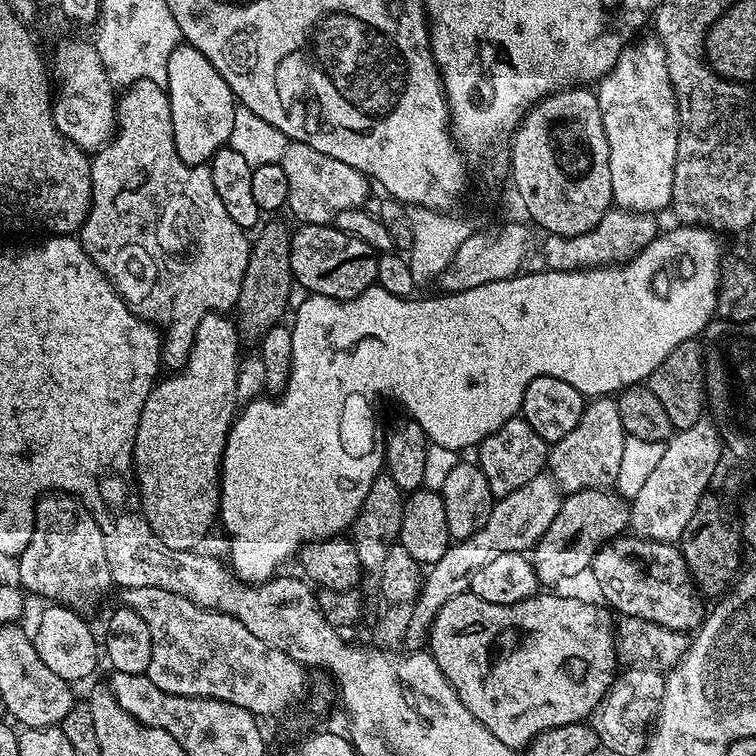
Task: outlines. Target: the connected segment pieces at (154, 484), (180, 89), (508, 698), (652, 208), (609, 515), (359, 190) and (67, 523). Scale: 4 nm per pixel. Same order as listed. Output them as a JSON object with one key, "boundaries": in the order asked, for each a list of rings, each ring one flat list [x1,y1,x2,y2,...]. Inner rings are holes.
{"boundaries":[[[208,312,198,322,192,349,183,368,165,375,150,390,142,406,140,421,132,447,134,484,140,487,139,511,143,512,150,530,170,550,191,552,201,547,220,512,220,463,232,421,238,415,235,384,242,359,242,337,236,321,222,312]],[[187,42,176,46,164,71,174,126,175,150,187,165,209,163,218,149,228,143,238,102,229,84,201,51]],[[469,590,450,598,450,602,438,610,426,644,442,674,452,683,458,698,462,698,462,706,466,706,498,742,523,750,531,740,538,738,538,734,554,726,587,721,616,679,614,616,607,607,597,604,576,596,543,594,513,604,495,604,478,598]],[[640,38,624,47,622,54,618,54,616,65,599,81,596,97,602,110,606,142,610,146,610,186,615,207,660,214,672,202,674,166,680,141,680,115,676,109,670,70,666,66,666,50,660,45,659,39,651,39]],[[587,488,569,492,560,501,554,522,546,526,546,534,531,549,530,559,536,571,537,581,544,584,560,584,589,571,594,554,607,540,625,535,630,528,630,504,619,492,606,488]],[[297,140,284,147,279,164,286,170,290,186,287,211,292,211,300,224,332,224,340,211,360,208,370,195,368,177,354,170,354,166,346,166,346,162,338,162,338,158,330,158,330,154,322,154,322,150]],[[45,494,40,497,36,502,36,517,33,520,33,530,30,534,30,540,26,542,26,550,22,550,22,554,15,561,16,572,20,575,20,580,18,579,18,584,25,593,31,594,31,592,37,592,40,596,45,596,48,600,61,600,61,605,67,606,72,610,85,610,92,603,95,602,99,596,104,596,108,592,108,588,113,587,112,583,112,567,110,562,106,562,106,542,104,541,104,535,102,530,98,526,98,522,92,517,92,513,76,499,75,496,71,494]]]}

